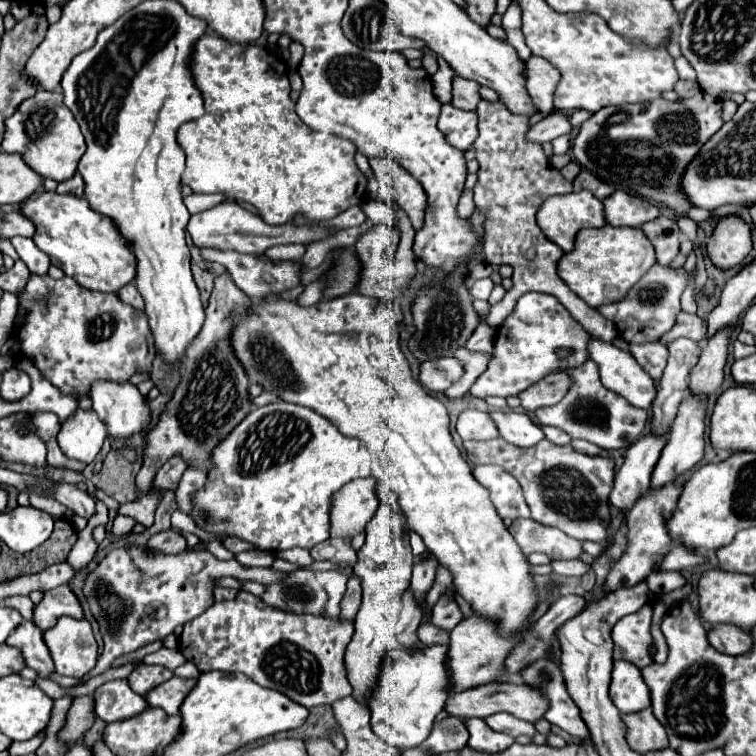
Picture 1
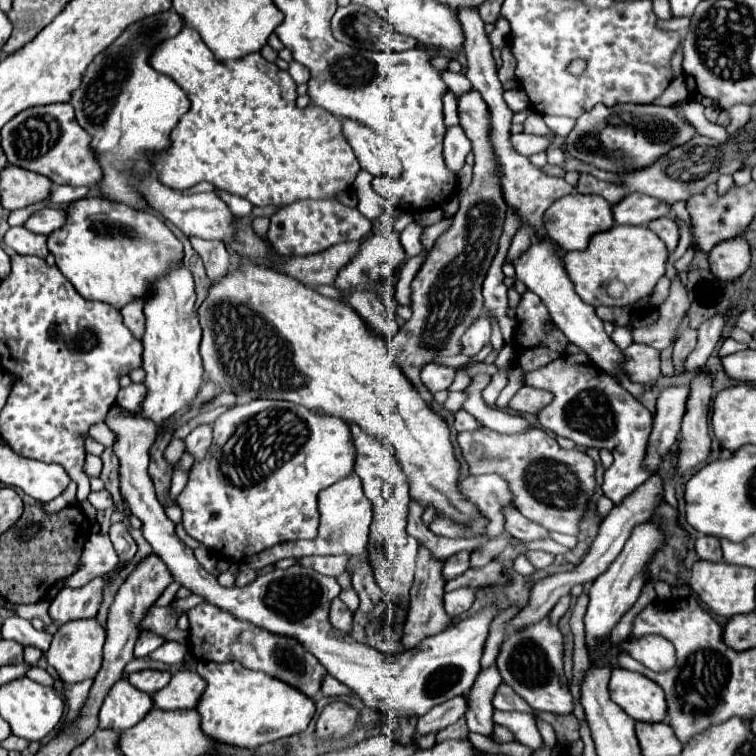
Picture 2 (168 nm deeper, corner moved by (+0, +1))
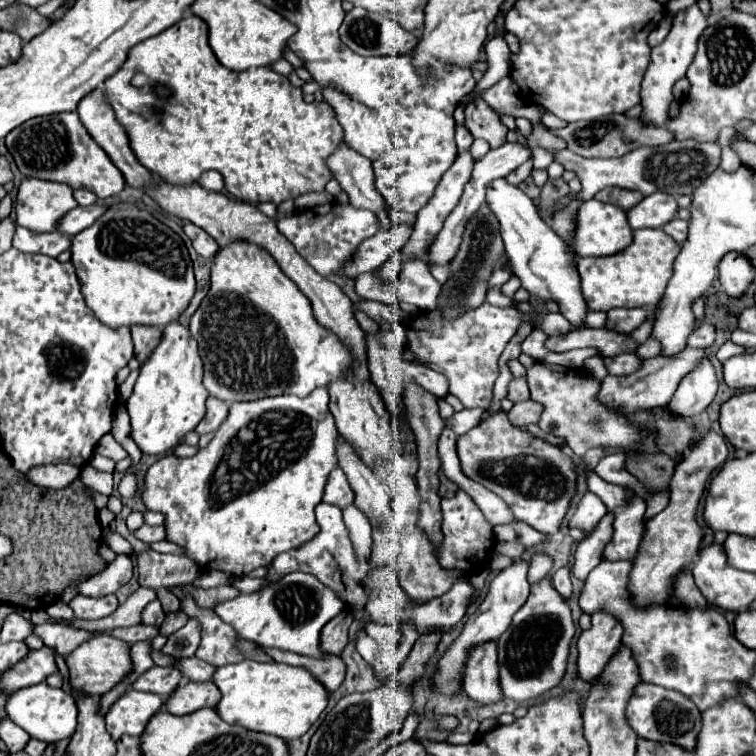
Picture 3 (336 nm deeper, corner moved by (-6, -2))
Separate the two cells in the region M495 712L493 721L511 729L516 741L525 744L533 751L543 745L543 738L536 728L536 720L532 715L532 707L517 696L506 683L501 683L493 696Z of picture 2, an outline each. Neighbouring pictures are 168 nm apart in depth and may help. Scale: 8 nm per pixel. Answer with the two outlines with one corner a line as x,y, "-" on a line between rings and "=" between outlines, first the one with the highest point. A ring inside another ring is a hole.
506,683
500,684
493,697
495,710
533,713
532,707
525,703
521,696
517,696
516,692
513,692
=
495,710
493,721
495,724
501,724
511,729
516,741
525,744
531,750
537,751
542,747
543,738
536,728
537,721
531,713

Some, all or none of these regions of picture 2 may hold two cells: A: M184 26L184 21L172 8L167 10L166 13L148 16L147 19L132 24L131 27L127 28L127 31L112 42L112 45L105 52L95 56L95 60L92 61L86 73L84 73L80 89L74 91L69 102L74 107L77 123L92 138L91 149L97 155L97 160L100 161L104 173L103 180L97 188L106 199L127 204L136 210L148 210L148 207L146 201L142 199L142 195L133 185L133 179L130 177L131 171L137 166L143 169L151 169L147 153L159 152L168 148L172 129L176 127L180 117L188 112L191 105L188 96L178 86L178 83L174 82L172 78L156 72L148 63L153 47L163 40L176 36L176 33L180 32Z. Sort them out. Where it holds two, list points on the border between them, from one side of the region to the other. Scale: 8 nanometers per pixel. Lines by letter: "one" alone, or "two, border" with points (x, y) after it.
A: one

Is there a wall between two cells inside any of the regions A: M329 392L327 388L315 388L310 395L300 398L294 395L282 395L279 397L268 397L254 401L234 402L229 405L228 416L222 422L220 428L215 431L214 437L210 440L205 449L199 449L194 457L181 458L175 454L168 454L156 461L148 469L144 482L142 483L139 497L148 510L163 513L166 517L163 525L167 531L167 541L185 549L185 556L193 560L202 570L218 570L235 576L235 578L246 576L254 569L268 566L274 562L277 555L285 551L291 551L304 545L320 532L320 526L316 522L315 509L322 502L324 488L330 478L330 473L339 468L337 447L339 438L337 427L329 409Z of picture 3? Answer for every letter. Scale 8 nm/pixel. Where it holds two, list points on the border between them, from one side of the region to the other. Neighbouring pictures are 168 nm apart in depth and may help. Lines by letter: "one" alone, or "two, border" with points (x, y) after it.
A: one

